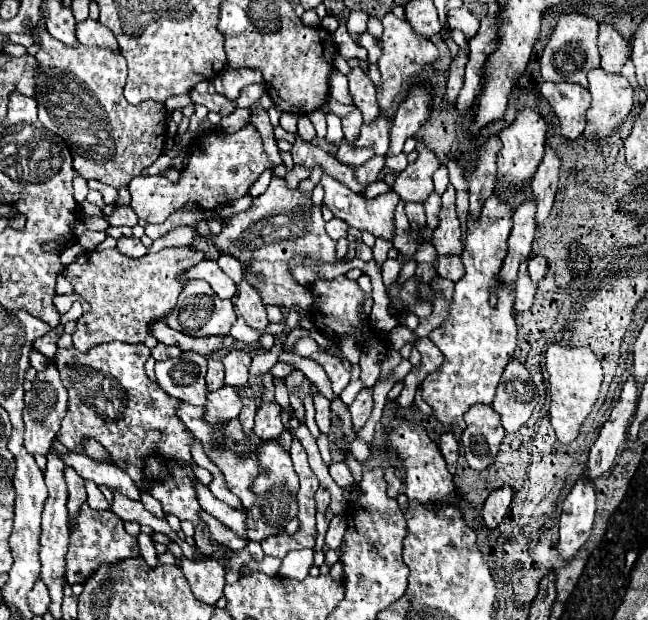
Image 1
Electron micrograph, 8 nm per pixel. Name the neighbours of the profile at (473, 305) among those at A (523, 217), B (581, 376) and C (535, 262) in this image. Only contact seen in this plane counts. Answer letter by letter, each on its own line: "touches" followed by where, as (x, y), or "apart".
A: touches (506, 253)
B: apart
C: apart

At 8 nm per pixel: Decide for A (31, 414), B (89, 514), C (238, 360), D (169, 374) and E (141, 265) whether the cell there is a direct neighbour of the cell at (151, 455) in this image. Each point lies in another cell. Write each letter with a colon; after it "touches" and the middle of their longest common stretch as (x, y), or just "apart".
A: touches (66, 395)
B: apart
C: apart
D: touches (167, 392)
E: touches (106, 342)

